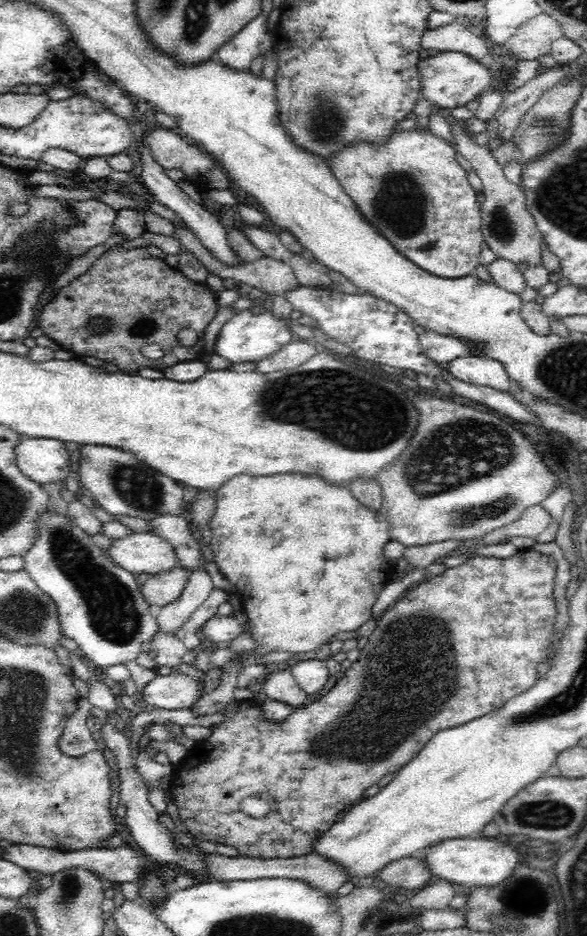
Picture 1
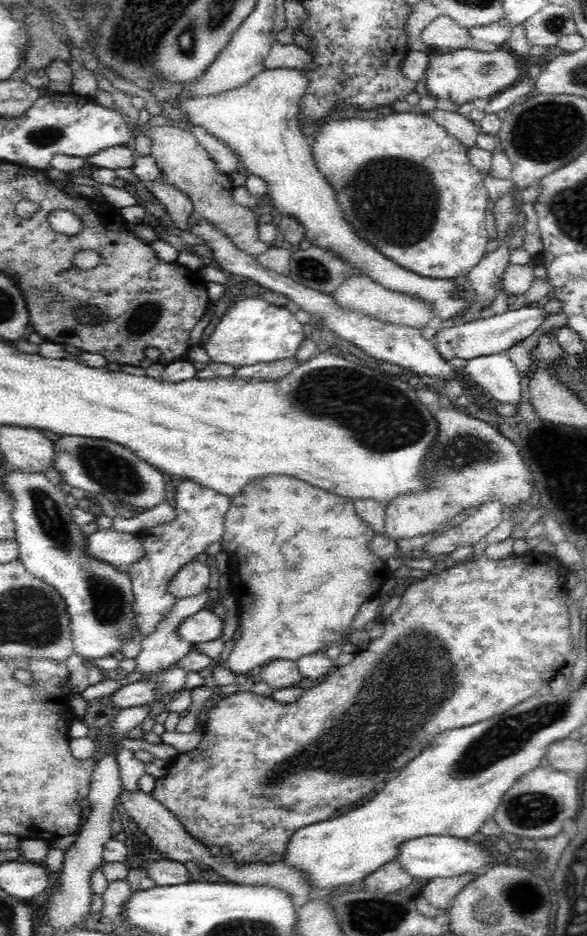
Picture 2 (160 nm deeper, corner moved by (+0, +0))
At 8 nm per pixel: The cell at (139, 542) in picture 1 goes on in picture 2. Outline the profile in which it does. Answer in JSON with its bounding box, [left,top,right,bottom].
[84,528,144,567]

